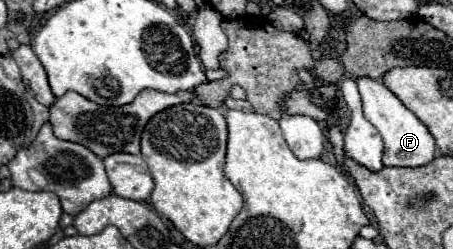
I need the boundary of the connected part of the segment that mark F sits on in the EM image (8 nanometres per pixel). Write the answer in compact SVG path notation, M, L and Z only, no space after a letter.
M369 76L357 78L359 94L363 100L363 114L365 118L379 130L385 152L383 164L385 166L425 166L435 158L435 138L427 130L427 126L383 84L383 80L375 80Z

